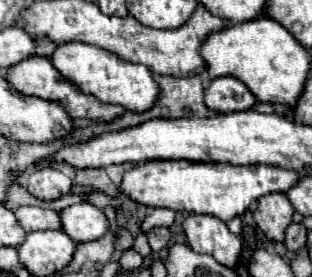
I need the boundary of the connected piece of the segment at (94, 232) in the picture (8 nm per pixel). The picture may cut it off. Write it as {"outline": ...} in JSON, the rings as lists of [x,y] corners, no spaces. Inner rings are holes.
{"outline":[[[90,202],[72,204],[72,206],[64,208],[60,212],[60,222],[62,222],[62,230],[74,242],[98,240],[108,230],[106,214]]]}

